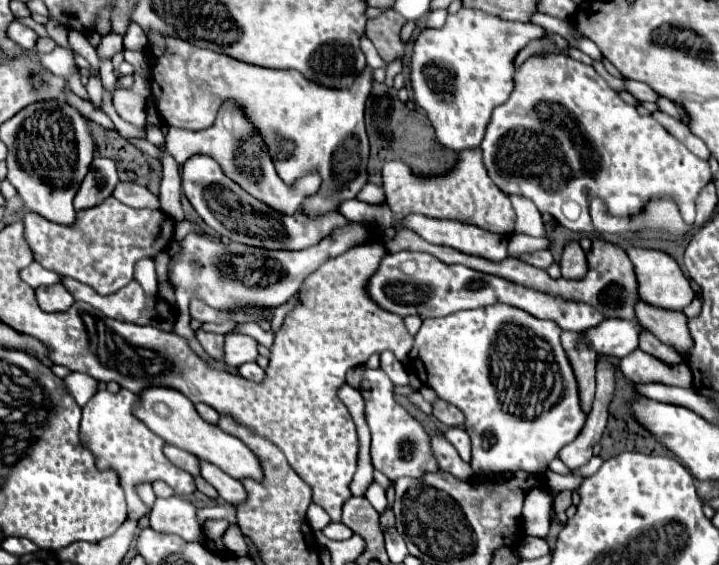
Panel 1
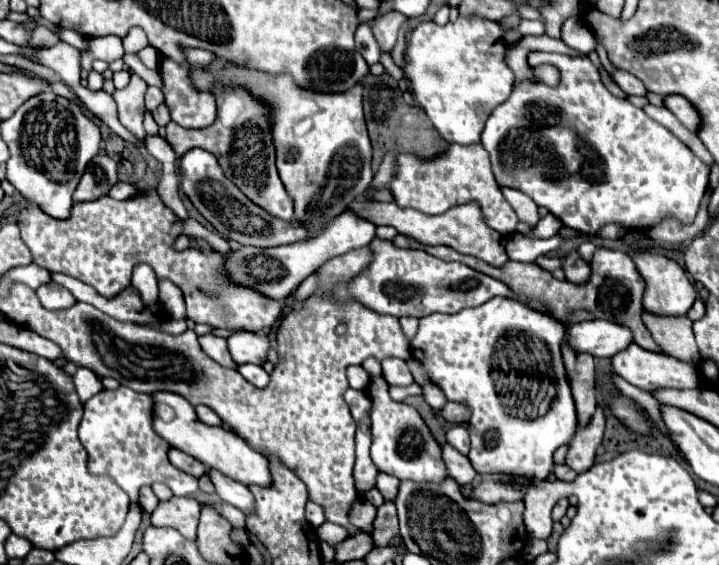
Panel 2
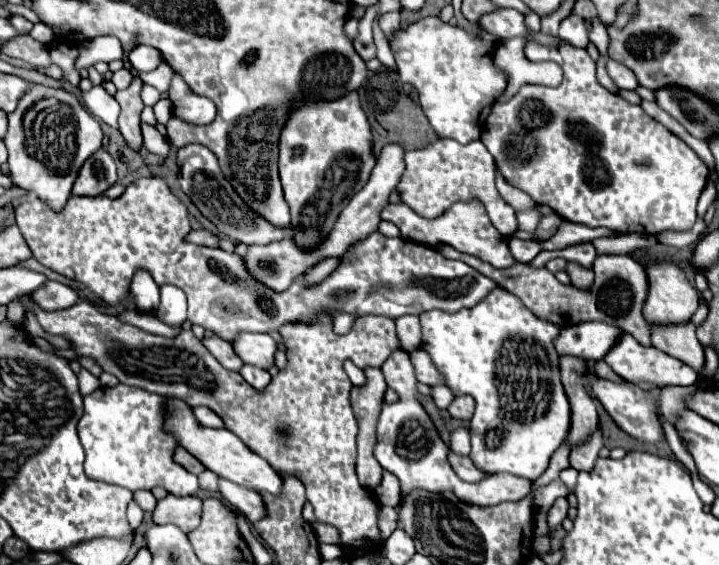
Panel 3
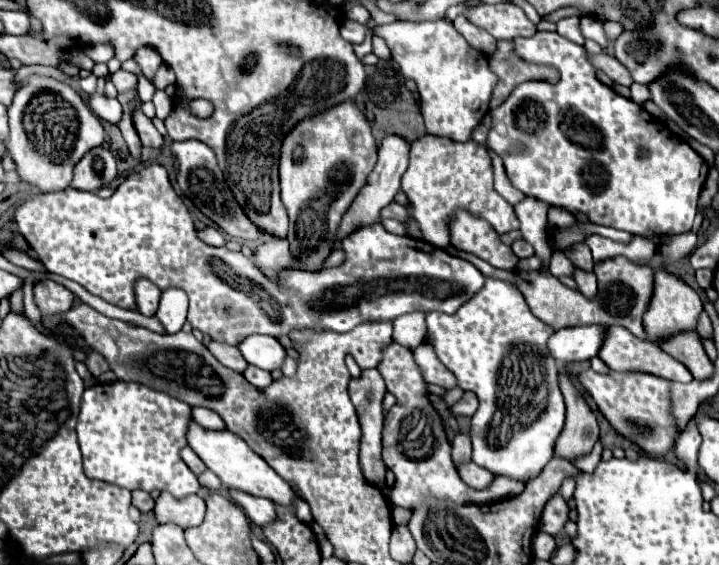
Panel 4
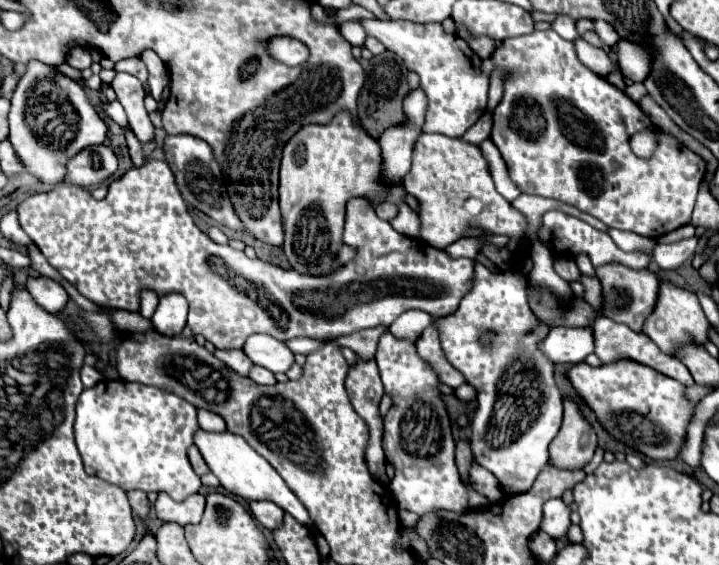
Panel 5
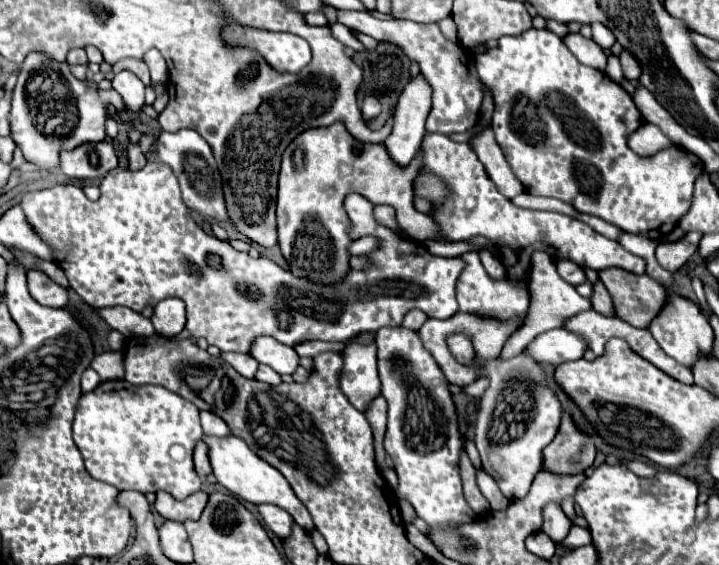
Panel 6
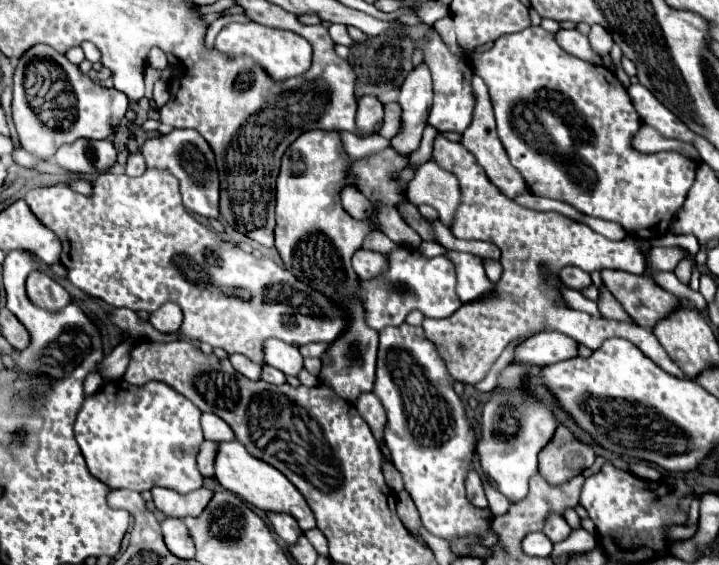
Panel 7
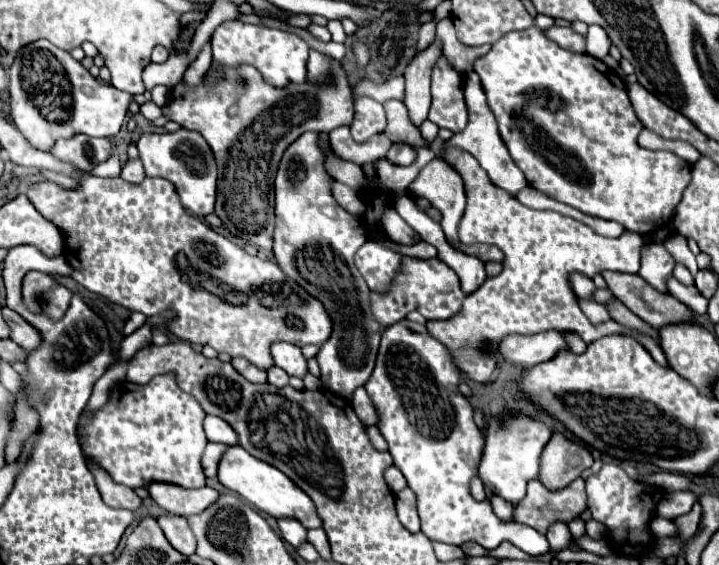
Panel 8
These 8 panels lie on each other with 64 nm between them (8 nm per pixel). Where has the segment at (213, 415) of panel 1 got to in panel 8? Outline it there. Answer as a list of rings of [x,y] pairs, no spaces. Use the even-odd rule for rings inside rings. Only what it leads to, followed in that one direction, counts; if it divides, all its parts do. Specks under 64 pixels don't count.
[[[208,414],[204,418],[204,432],[206,432],[206,438],[210,442],[222,442],[222,444],[238,444],[238,438],[236,438],[236,432],[230,428],[228,422],[224,422],[222,418],[218,416],[212,416]]]

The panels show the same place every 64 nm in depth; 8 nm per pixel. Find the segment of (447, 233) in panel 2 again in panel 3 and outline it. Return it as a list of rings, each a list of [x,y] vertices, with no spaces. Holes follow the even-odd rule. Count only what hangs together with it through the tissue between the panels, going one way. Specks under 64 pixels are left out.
[[[478,200],[452,204],[442,216],[438,216],[434,220],[426,220],[426,218],[418,216],[412,208],[404,206],[404,204],[388,204],[380,212],[380,218],[396,224],[400,228],[400,234],[404,240],[414,240],[418,244],[432,246],[432,248],[436,244],[448,244],[448,246],[456,248],[458,252],[472,254],[472,256],[492,264],[494,268],[508,268],[514,262],[512,254],[508,252],[506,238],[500,232],[496,232],[496,228],[492,228],[492,222],[488,220],[484,206]]]

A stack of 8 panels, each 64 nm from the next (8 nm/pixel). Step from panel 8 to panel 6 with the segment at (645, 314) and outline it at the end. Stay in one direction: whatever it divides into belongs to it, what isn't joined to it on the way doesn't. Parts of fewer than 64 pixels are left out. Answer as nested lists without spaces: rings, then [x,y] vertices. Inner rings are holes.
[[[604,268],[598,272],[598,276],[604,282],[606,290],[610,292],[610,298],[614,304],[614,314],[634,328],[646,328],[652,322],[652,318],[662,310],[662,306],[666,302],[666,288],[660,286],[648,274],[638,276],[638,274],[622,270],[622,268]]]

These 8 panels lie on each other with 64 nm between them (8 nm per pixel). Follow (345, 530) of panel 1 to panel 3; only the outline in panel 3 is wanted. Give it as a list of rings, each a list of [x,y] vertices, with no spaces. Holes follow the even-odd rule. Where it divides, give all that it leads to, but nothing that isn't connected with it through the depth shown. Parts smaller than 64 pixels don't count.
[[[316,522],[316,524],[312,524],[312,526],[314,526],[320,542],[340,544],[340,532],[338,532],[338,528],[334,528],[334,526],[330,526],[330,524],[322,524],[322,522]]]

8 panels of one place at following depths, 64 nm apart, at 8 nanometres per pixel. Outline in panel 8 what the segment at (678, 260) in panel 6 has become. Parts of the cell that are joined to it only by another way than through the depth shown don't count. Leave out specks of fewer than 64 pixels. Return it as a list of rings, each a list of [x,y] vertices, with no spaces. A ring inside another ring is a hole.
[[[646,244],[642,246],[642,268],[640,268],[640,276],[654,286],[660,292],[668,292],[666,290],[666,278],[668,274],[672,274],[674,270],[674,258],[672,254],[660,246],[660,244]]]

